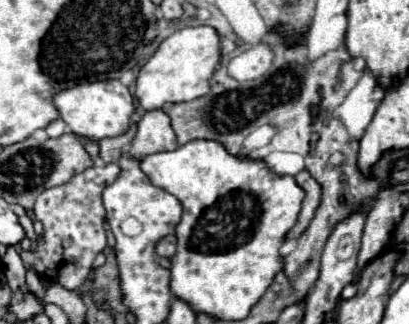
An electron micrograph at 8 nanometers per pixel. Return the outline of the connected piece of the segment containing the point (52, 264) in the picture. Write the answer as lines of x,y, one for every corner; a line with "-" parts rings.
109,163
105,167
89,167
75,175
69,183
45,189
35,201
35,215
43,223
43,235
37,237
37,249
21,251
25,269
33,269
41,279
49,283
61,283
65,289
81,289
91,273
93,259
105,247
105,209
101,193
119,175
119,165

